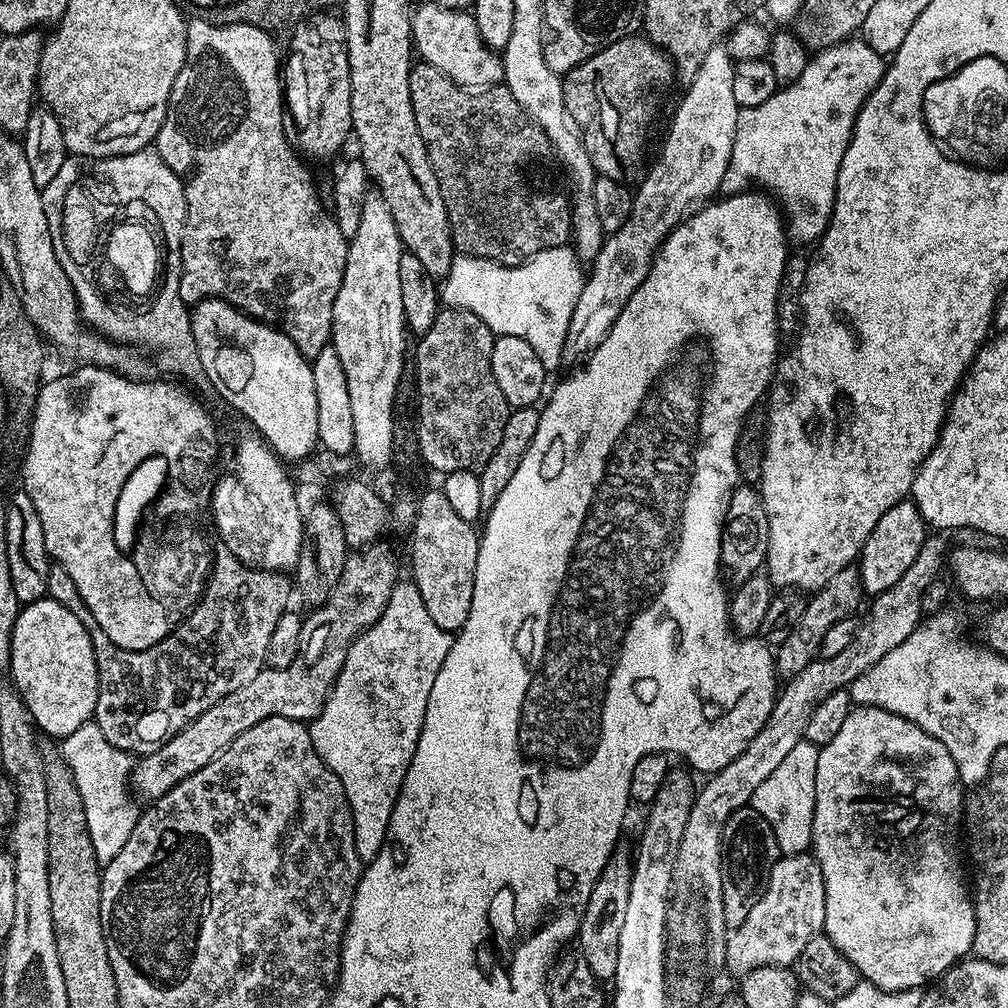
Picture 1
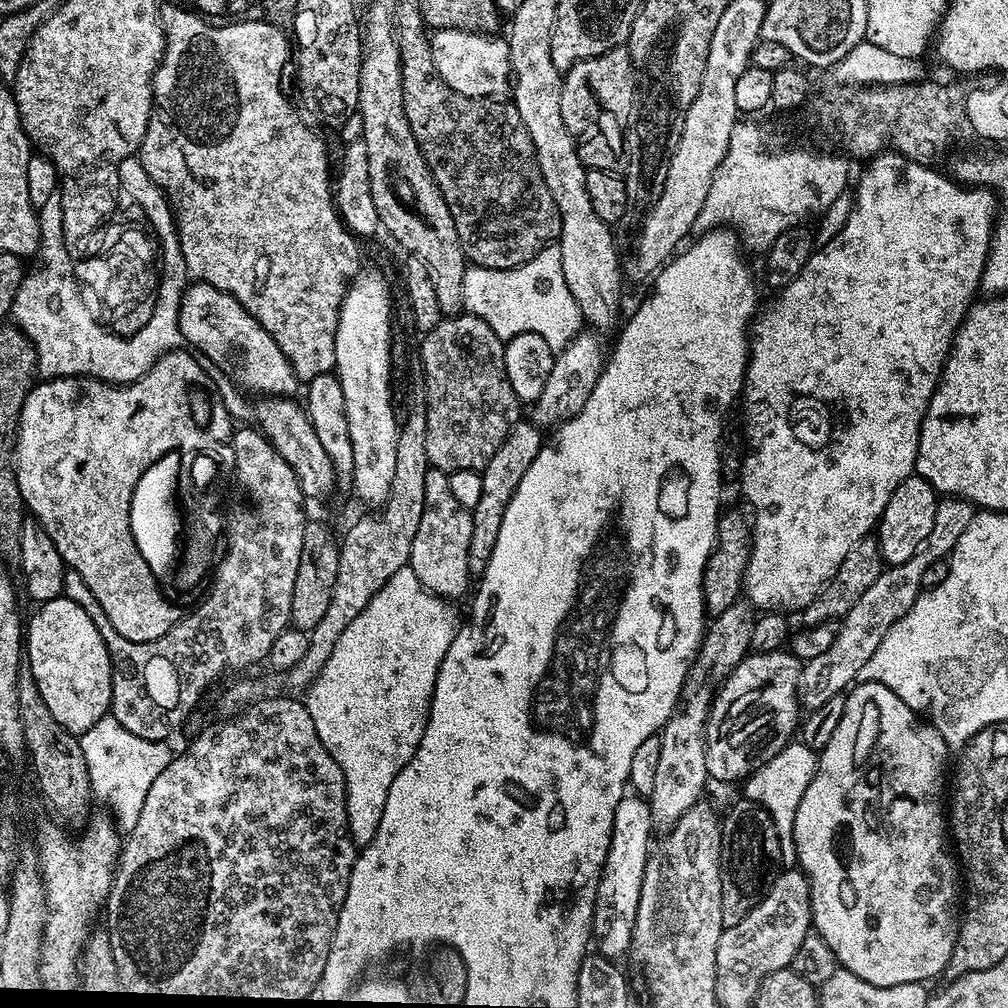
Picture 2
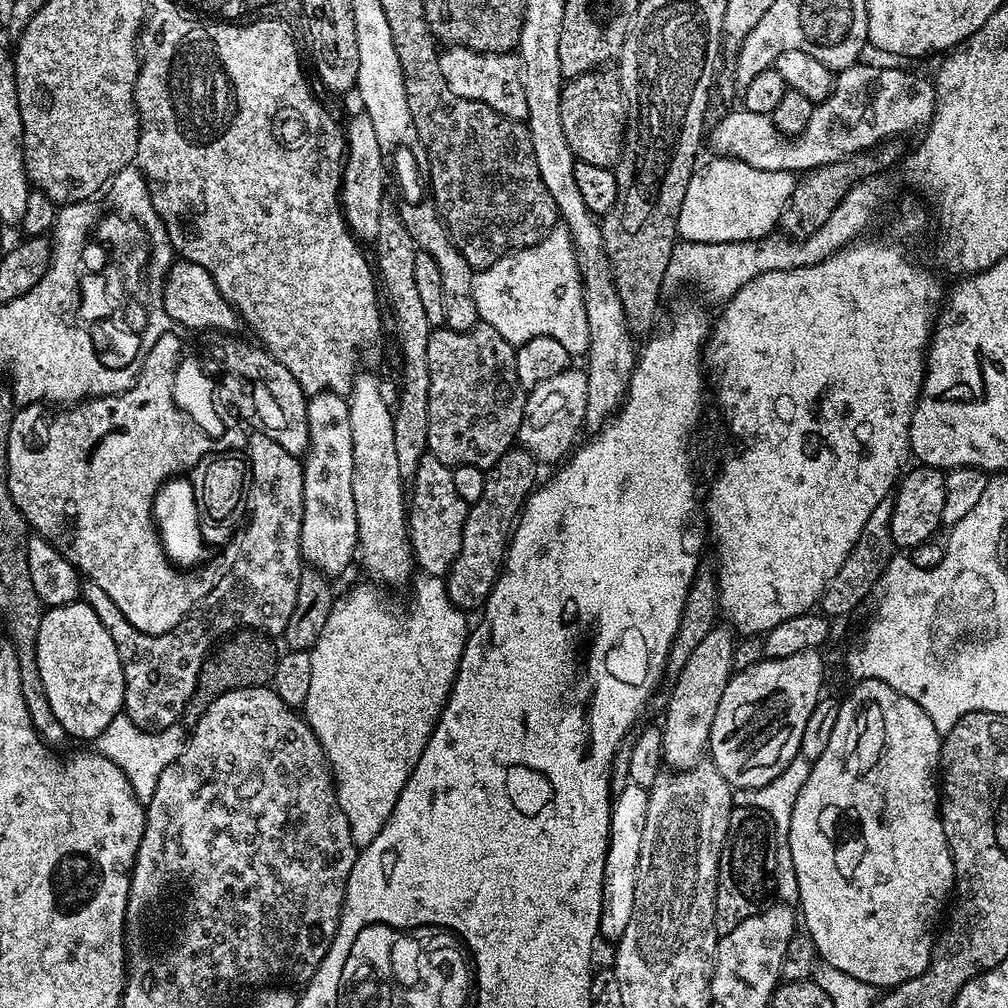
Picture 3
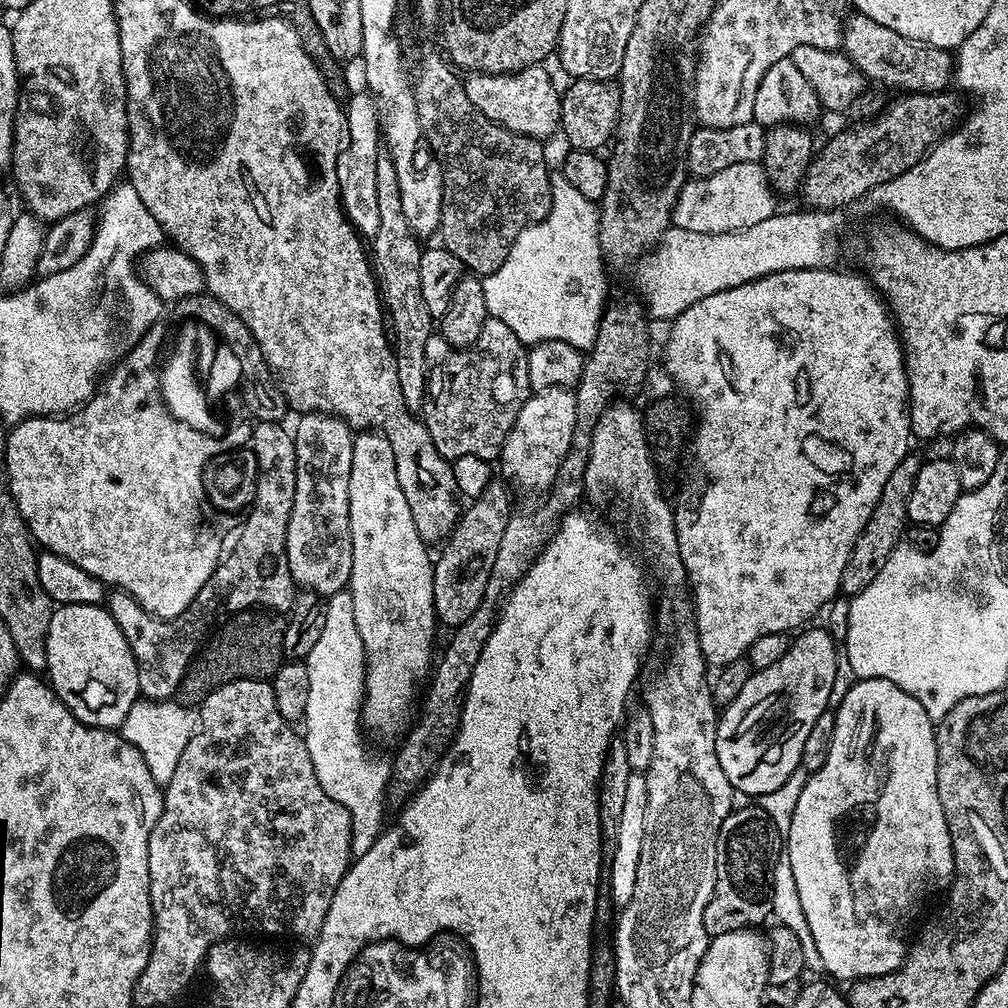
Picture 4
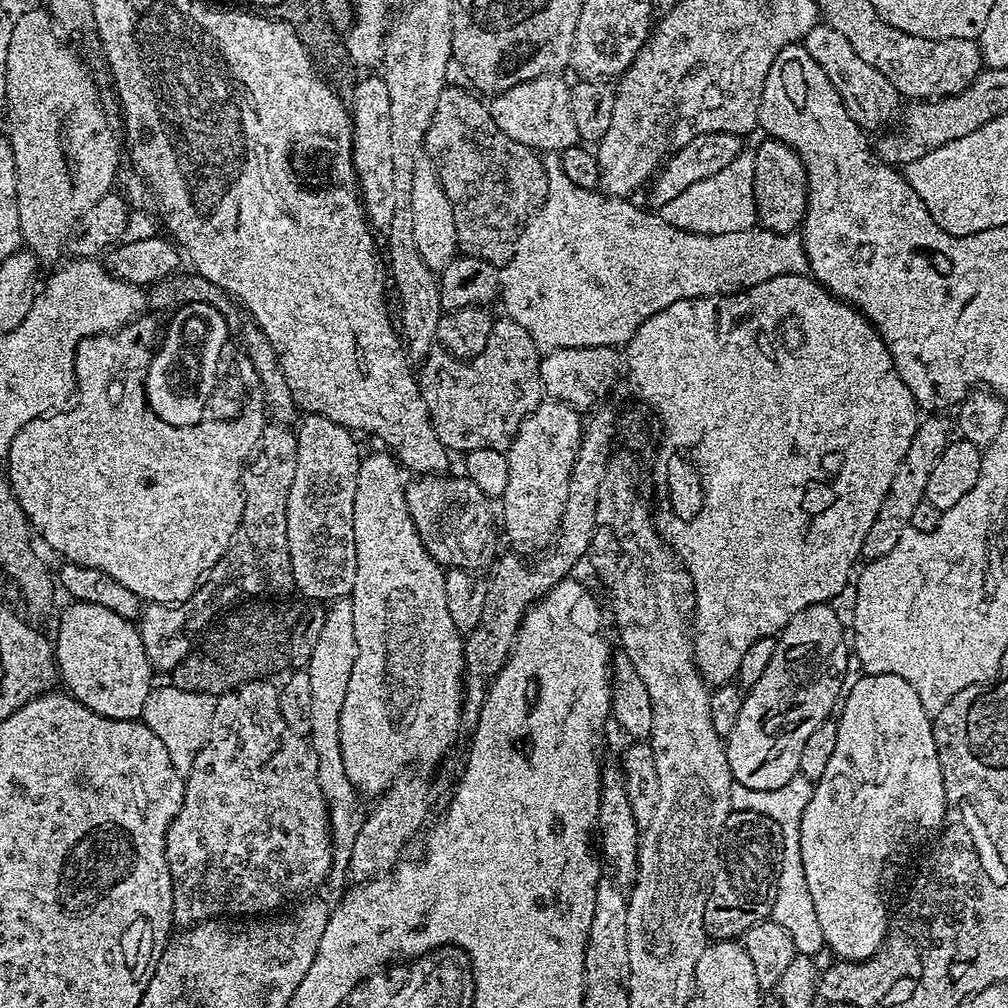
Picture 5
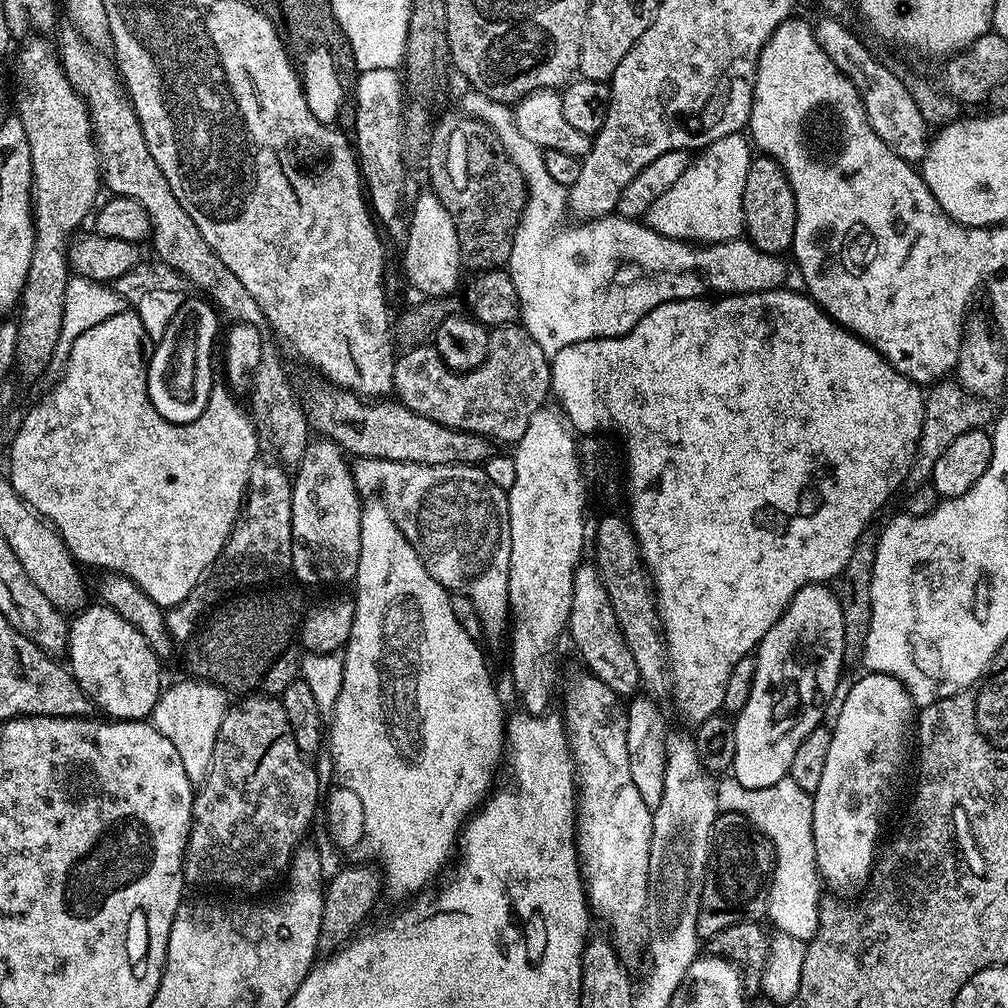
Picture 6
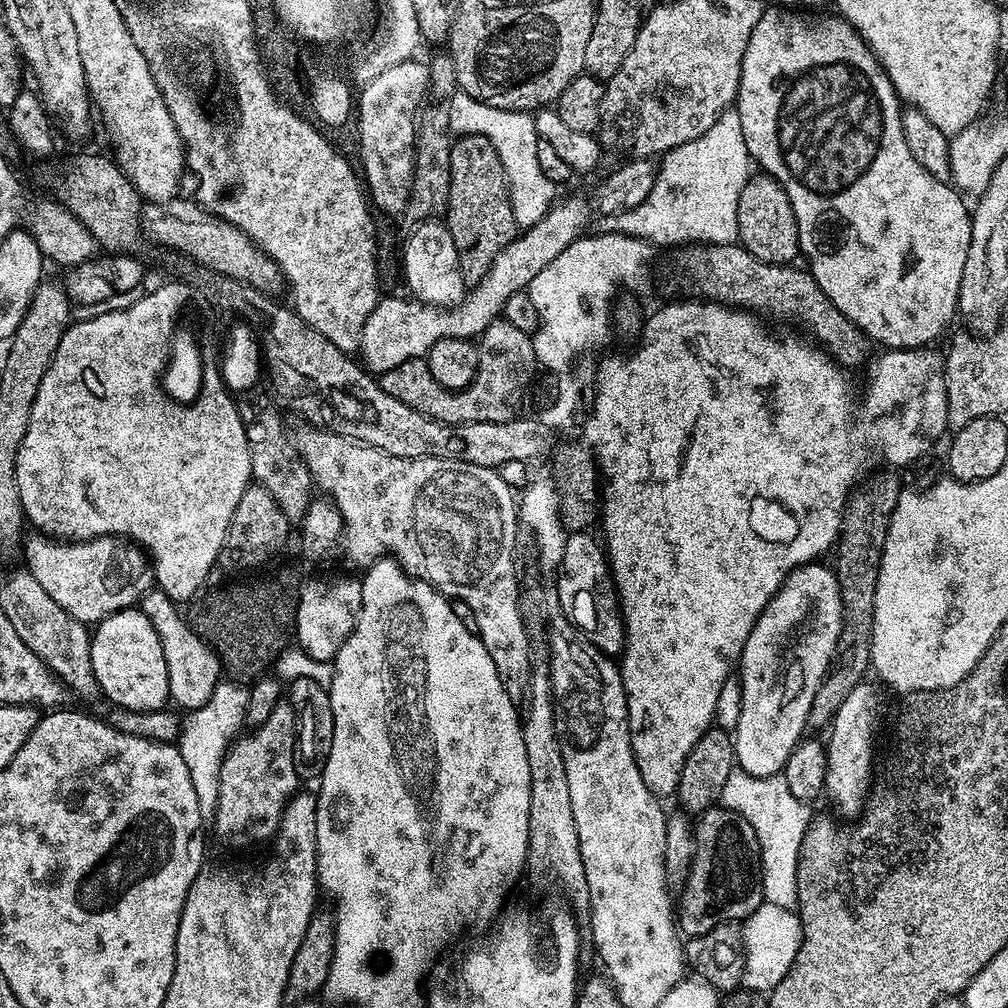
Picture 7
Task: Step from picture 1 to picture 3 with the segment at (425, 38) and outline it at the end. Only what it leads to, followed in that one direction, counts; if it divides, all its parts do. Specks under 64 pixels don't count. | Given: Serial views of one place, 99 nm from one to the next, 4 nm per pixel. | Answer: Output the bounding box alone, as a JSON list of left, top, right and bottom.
[438,46,527,121]

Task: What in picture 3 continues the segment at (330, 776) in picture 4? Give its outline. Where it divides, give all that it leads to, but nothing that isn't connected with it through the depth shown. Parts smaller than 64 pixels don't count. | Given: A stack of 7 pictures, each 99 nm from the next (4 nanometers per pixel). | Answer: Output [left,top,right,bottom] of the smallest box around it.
[302,572,470,849]

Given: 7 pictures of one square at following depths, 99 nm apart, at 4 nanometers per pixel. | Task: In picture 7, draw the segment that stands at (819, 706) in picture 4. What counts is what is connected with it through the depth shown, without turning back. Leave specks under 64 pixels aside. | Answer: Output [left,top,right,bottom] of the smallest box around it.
[734,562,842,776]

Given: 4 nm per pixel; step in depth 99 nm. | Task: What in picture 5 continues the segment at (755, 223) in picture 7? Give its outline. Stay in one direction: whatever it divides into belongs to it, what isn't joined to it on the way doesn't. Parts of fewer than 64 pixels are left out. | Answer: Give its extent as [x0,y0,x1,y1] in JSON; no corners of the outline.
[754,138,808,233]

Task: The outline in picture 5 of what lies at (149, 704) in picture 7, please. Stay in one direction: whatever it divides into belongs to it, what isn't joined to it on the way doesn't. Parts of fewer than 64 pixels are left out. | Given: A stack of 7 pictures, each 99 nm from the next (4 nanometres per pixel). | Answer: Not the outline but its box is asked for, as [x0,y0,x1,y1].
[54,603,154,720]

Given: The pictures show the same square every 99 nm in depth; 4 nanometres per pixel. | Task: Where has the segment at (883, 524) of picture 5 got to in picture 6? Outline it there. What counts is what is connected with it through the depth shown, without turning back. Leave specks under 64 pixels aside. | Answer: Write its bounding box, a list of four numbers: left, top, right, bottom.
[907,382,994,484]

